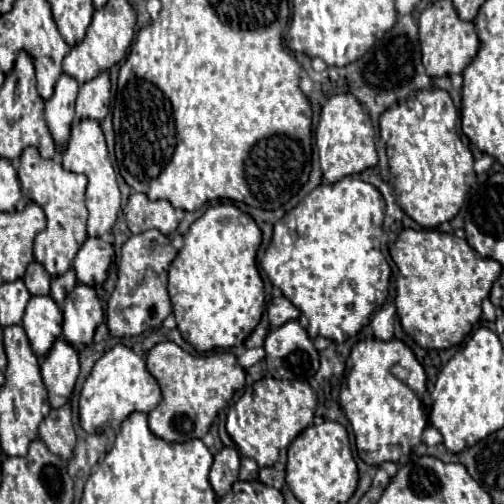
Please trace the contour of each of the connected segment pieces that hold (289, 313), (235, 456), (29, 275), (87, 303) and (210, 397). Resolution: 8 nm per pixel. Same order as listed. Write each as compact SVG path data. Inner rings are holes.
M276 297L276 299L272 299L272 303L268 307L268 317L270 317L270 323L274 327L280 327L286 321L298 319L300 317L300 311L286 297Z
M224 447L218 455L214 455L214 465L210 469L210 485L218 497L226 495L238 481L238 467L240 453L232 447Z
M36 261L28 265L28 271L24 275L24 285L28 285L30 295L50 293L50 275L44 271L44 267Z
M76 285L76 289L66 297L64 307L64 341L74 349L88 345L94 337L96 327L104 319L104 311L92 287Z
M164 341L146 353L146 367L160 383L164 397L162 403L148 413L148 425L152 433L164 441L184 443L190 439L202 439L218 411L230 403L232 395L240 387L244 387L244 369L240 367L236 355L228 351L190 355L176 343Z

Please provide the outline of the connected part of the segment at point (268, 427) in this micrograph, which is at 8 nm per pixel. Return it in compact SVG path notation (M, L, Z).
M264 377L256 381L252 387L244 391L244 395L238 399L238 403L230 407L226 417L226 430L234 443L238 445L238 451L258 463L258 467L272 467L274 463L286 463L286 451L288 445L308 427L312 425L316 409L316 393L306 381L282 381L274 377Z

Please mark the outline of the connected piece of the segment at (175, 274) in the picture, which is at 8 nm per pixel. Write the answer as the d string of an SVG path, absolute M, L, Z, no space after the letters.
M220 203L206 209L184 235L184 247L178 251L168 273L168 293L182 337L198 351L208 353L214 349L230 349L244 343L244 339L258 325L264 311L264 283L256 267L256 253L262 243L262 231L256 221L242 213L232 203Z

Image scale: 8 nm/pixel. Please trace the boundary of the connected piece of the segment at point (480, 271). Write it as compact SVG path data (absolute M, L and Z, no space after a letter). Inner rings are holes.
M404 229L390 249L400 269L396 279L396 313L402 329L424 349L448 349L460 345L482 313L482 301L498 279L502 265L482 259L466 239L436 229Z

